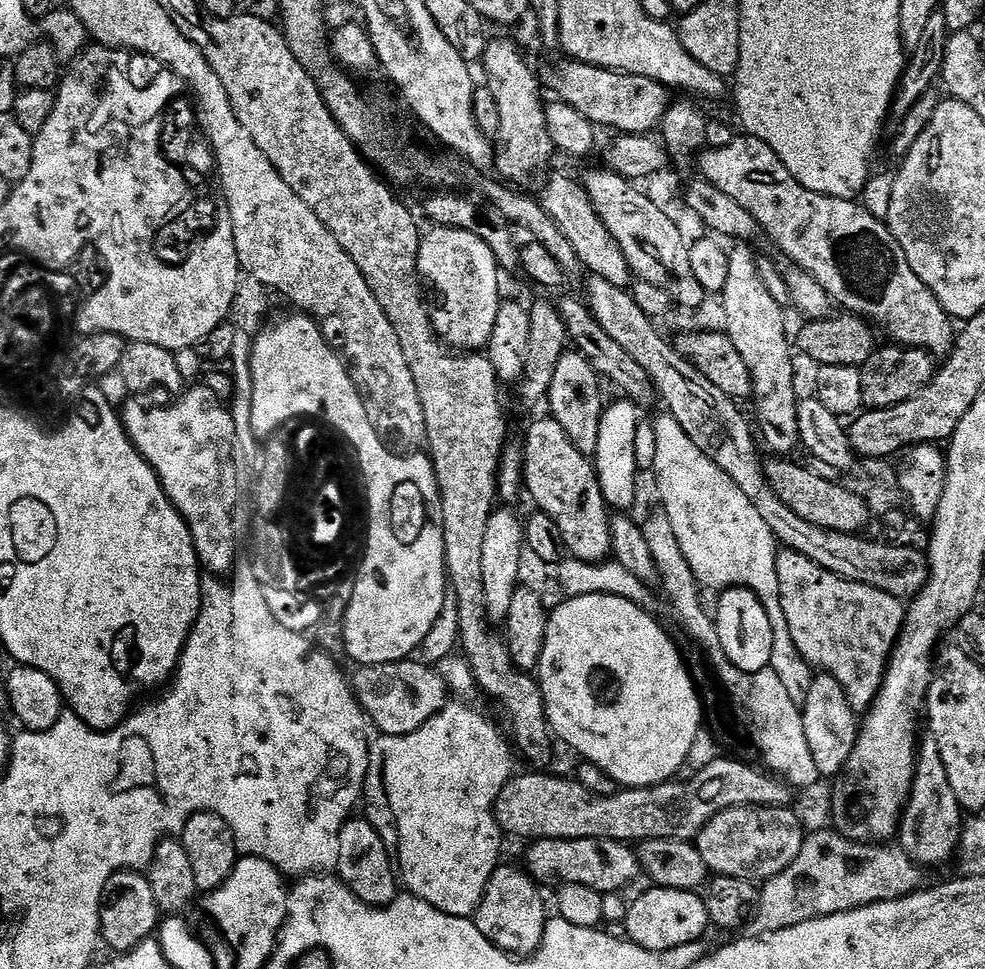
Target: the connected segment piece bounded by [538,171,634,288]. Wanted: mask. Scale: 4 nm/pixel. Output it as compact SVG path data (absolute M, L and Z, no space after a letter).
M554 172L547 177L549 180L545 182L544 189L538 192L546 214L550 214L558 230L566 234L570 246L574 246L574 254L578 254L580 263L591 275L606 278L606 282L614 282L614 286L619 288L628 288L634 280L632 267L626 262L626 254L622 254L618 242L614 242L610 230L606 230L602 218L598 218L583 183L579 179L571 180L564 172Z

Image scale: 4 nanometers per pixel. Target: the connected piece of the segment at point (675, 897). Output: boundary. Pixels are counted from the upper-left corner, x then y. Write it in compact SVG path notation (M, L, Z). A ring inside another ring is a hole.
M649 887L649 892L644 892L628 908L628 917L624 920L624 928L627 939L632 943L642 946L647 952L661 952L662 950L674 950L678 946L686 946L690 942L700 940L703 932L710 928L707 914L705 897L695 891L684 891L682 889L666 889L660 887Z

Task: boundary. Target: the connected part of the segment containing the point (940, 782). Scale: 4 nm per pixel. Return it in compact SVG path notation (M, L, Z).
M928 738L918 752L916 762L916 777L912 779L912 793L908 795L908 802L900 818L898 829L898 844L904 849L910 859L917 865L944 864L960 848L960 833L962 831L962 809L958 798L954 798L954 790L950 790L950 778L946 778L946 766L942 766L942 758L935 740Z

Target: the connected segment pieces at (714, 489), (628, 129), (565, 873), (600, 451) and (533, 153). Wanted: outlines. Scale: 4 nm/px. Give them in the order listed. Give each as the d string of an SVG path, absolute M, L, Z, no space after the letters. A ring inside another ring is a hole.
M663 414L655 418L654 425L657 436L656 488L664 503L661 504L662 510L670 518L670 526L674 526L674 538L678 538L686 562L690 562L696 583L705 589L745 588L760 599L762 606L766 606L766 614L770 614L770 627L774 629L774 654L770 667L774 674L778 674L790 698L802 706L806 694L810 694L814 669L798 654L794 640L790 638L790 626L786 626L786 614L782 614L775 534L730 475L694 446L673 416Z
M560 58L553 68L542 72L542 80L563 104L574 106L582 118L604 128L617 128L620 134L648 134L659 129L662 117L669 115L669 89L659 80L635 76L629 72L614 72L610 68L599 68L583 64L580 60ZM604 127L604 128L603 128Z
M578 838L577 840L537 840L529 843L526 871L541 885L577 884L601 894L620 892L627 884L641 879L642 871L637 849L622 840L599 840Z
M619 399L612 405L609 403L603 409L598 429L598 442L592 461L605 504L615 511L624 512L635 502L638 490L640 471L636 464L634 438L636 438L636 430L640 421L640 415L638 415L640 410L631 400Z
M489 39L482 57L486 86L498 102L498 130L494 137L497 173L505 176L505 181L516 186L528 184L539 172L549 171L548 163L554 157L552 139L546 130L546 100L540 97L542 80L528 65L526 57L512 40Z

